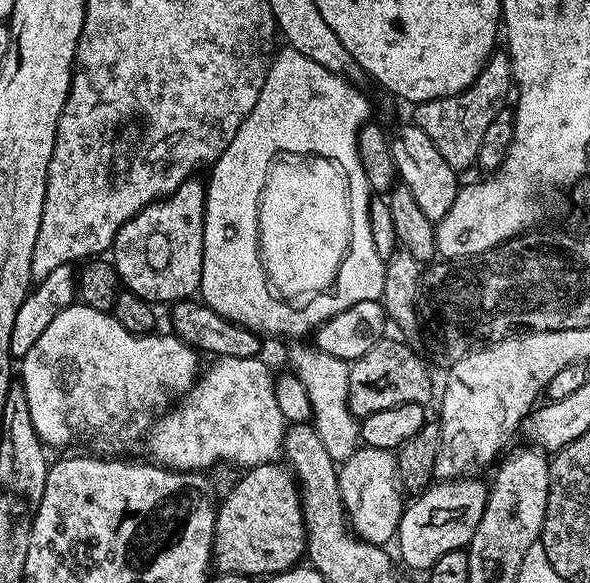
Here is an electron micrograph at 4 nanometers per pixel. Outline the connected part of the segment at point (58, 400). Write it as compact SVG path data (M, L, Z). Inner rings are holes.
M72 305L61 313L57 313L57 317L53 317L53 321L46 327L45 333L41 333L41 337L37 337L37 345L33 345L33 349L29 349L29 353L25 353L21 357L21 363L23 363L21 382L25 389L25 397L29 400L29 417L33 417L33 429L37 429L39 440L51 449L67 447L70 443L92 443L95 447L123 447L126 443L137 442L138 439L140 442L154 427L157 419L191 392L191 388L195 386L201 374L200 352L189 344L182 343L173 333L159 334L134 335L129 333L129 329L125 329L125 325L117 322L114 314L98 311L92 307Z

